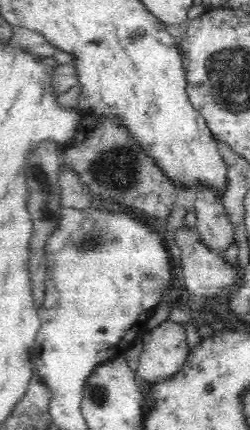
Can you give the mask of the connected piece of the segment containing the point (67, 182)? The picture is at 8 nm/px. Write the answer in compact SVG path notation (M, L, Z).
M62 164L59 177L62 206L76 208L77 210L91 208L93 196L87 185L83 185L83 182L79 181L79 177L74 170Z

